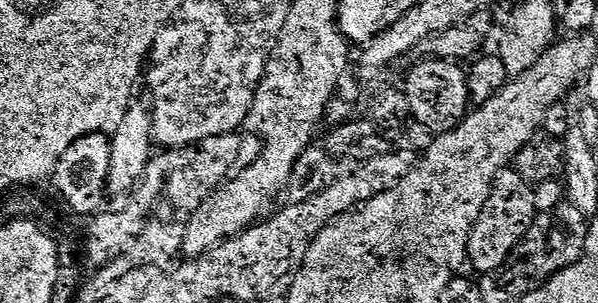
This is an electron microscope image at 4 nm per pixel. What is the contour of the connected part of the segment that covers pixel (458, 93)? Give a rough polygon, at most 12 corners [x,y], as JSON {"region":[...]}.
{"region":[[421,58],[405,76],[410,117],[432,134],[471,111],[460,63]]}

